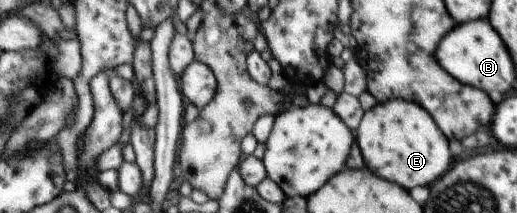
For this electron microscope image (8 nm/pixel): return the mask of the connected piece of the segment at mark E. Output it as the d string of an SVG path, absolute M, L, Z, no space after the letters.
M390 99L376 103L364 111L356 129L355 144L360 149L365 167L372 171L372 174L380 174L380 178L388 178L390 182L396 182L406 190L410 190L412 186L426 186L438 176L442 176L450 169L450 152L446 137L432 120L433 118L419 104L404 99Z

